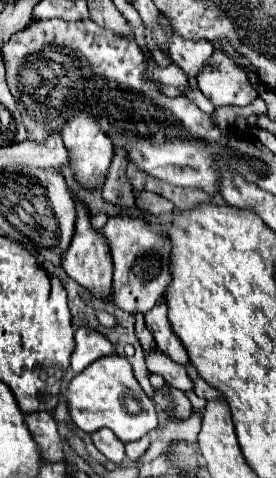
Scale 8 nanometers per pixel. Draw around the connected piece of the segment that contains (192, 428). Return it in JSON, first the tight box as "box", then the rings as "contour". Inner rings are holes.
{"box":[139,412,201,462],"contour":[[[195,412],[191,414],[191,420],[181,420],[181,422],[167,420],[165,424],[159,426],[161,436],[155,442],[151,442],[147,454],[139,462],[151,462],[151,460],[155,460],[159,454],[167,452],[169,446],[175,444],[175,442],[195,444],[199,430],[201,430],[201,416],[195,414]]]}

